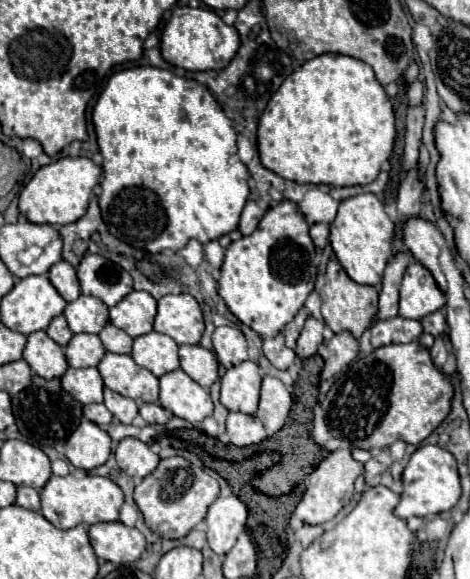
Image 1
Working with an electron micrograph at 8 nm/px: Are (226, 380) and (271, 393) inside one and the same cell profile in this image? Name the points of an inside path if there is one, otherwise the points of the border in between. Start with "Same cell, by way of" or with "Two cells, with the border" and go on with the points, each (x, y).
Two cells, with the border (255, 415), (259, 404), (262, 374)

